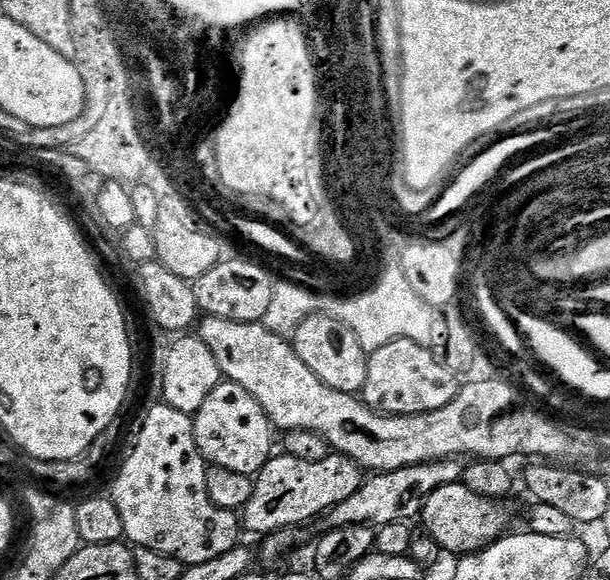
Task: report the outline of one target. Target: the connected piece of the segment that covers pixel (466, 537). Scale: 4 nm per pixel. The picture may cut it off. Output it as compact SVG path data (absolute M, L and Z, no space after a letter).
M462 483L446 485L429 495L421 514L422 528L438 543L440 550L448 549L454 555L477 553L504 536L507 513L499 505L502 504L498 500L477 495Z

